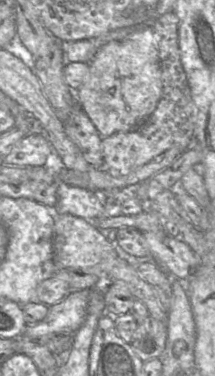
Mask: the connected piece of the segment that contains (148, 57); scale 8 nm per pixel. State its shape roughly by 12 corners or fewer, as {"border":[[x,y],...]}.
{"border":[[152,26],[103,45],[75,95],[103,138],[162,95]]}

